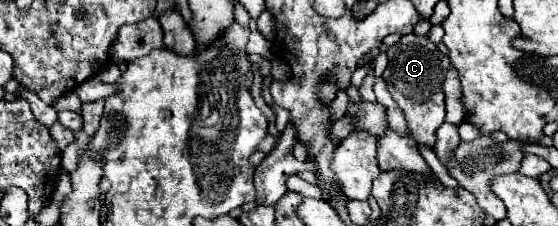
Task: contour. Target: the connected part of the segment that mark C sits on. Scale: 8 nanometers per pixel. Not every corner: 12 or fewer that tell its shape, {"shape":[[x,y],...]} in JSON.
{"shape":[[428,36],[390,46],[382,78],[414,140],[432,148],[450,58]]}

